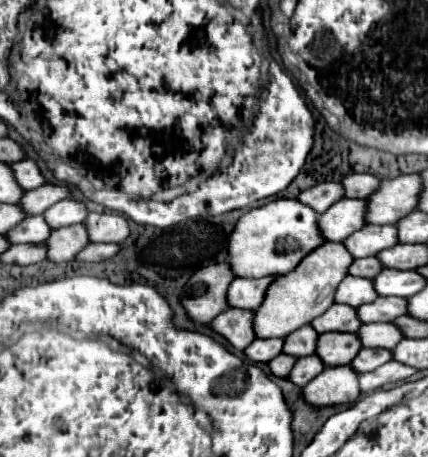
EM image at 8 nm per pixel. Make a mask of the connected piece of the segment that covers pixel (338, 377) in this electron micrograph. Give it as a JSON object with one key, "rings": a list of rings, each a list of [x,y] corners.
{"rings":[[[350,365],[326,367],[314,381],[302,389],[302,397],[312,407],[330,407],[354,403],[360,397],[358,373]]]}

